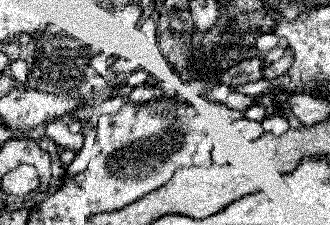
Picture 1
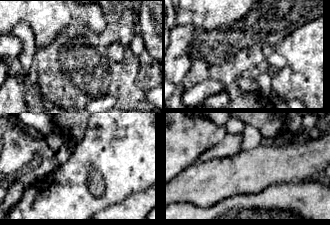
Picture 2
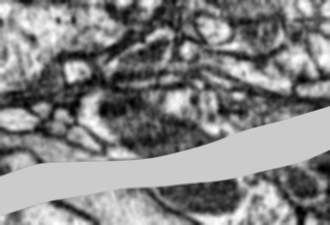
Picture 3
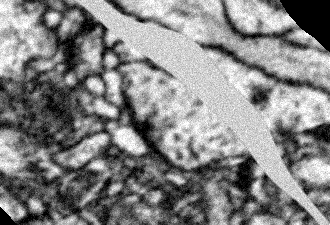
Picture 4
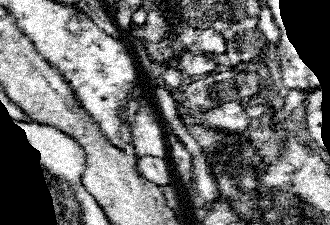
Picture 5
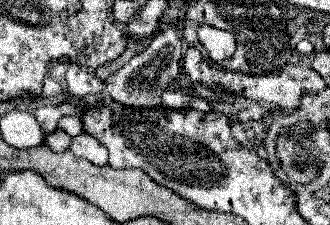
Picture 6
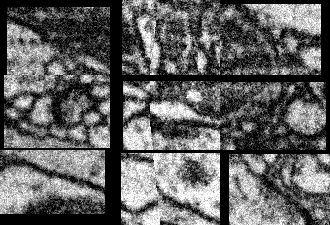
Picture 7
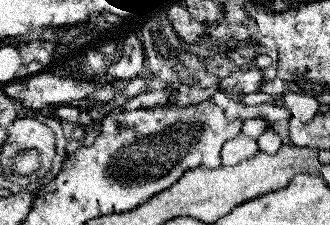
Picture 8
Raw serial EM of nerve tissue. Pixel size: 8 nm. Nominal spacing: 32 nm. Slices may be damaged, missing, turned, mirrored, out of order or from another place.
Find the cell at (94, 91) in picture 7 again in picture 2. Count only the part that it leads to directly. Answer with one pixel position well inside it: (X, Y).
(219, 102)

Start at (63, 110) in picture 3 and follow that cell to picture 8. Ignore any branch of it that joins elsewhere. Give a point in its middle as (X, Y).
(255, 127)

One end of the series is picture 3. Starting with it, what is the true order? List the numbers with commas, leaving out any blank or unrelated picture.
3, 6, 8, 1, 5, 7, 4, 2

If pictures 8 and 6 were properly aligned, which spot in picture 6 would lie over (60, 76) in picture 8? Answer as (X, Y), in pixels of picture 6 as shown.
(269, 76)

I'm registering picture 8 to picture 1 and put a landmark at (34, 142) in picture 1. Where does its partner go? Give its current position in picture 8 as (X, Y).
(39, 123)

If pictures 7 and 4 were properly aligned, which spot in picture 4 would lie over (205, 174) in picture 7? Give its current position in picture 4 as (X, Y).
(200, 119)

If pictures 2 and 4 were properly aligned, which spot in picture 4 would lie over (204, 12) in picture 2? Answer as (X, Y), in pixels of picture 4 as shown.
(39, 159)

